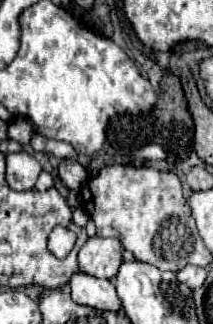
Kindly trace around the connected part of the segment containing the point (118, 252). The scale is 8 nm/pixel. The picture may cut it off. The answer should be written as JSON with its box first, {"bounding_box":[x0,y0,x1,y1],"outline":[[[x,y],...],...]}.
{"bounding_box":[78,237,124,279],"outline":[[[90,237],[84,247],[78,253],[78,265],[82,273],[88,273],[92,277],[112,279],[118,275],[118,269],[122,265],[122,253],[124,247],[120,239],[116,237]]]}

